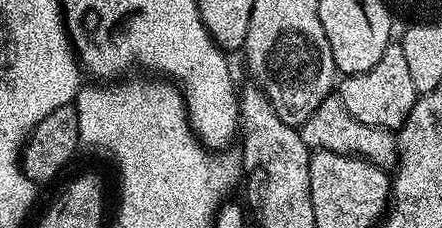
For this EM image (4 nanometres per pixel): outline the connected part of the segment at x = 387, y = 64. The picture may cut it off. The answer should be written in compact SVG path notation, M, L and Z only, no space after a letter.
M391 42L387 46L384 54L380 54L380 62L376 62L372 70L364 70L355 76L342 76L336 94L342 99L342 105L346 107L348 114L352 114L352 118L373 128L391 130L401 128L420 95L412 86L408 62L404 59L404 50L398 42Z

